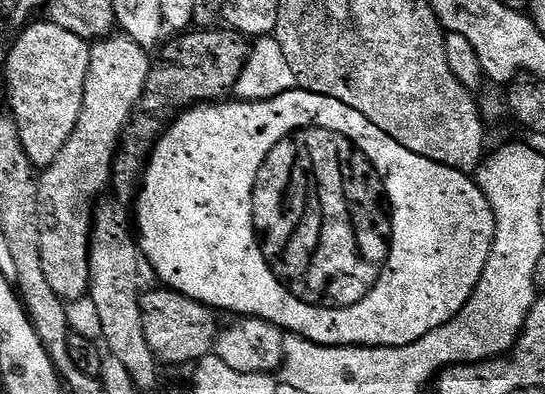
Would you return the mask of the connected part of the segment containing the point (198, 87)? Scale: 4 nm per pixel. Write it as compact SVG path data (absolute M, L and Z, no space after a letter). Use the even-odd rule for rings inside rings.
M195 30L176 34L171 37L175 39L168 38L162 44L158 52L159 59L157 55L152 62L145 89L119 137L119 147L115 150L115 160L111 163L109 187L113 198L122 207L130 208L134 204L143 171L151 159L151 150L171 122L188 107L214 103L230 96L235 90L237 77L241 77L241 69L245 69L249 43L238 31Z

